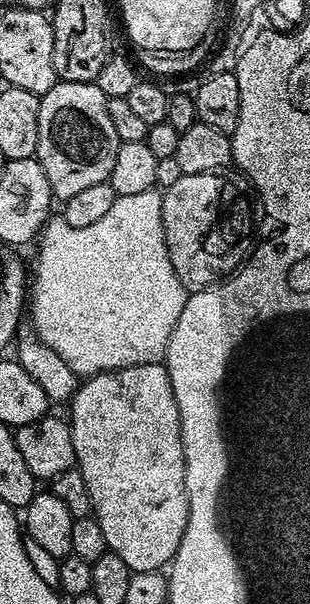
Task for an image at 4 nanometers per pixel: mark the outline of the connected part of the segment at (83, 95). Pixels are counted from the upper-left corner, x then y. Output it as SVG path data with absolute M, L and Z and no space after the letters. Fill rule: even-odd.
M58 80L40 99L35 157L47 176L47 184L51 184L54 199L64 200L95 184L108 182L122 143L119 132L111 125L111 112L107 112L109 99L96 82Z

